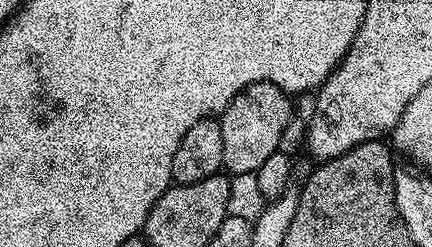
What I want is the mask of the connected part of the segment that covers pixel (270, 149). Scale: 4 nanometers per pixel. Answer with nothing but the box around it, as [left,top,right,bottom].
[220,83,293,176]

